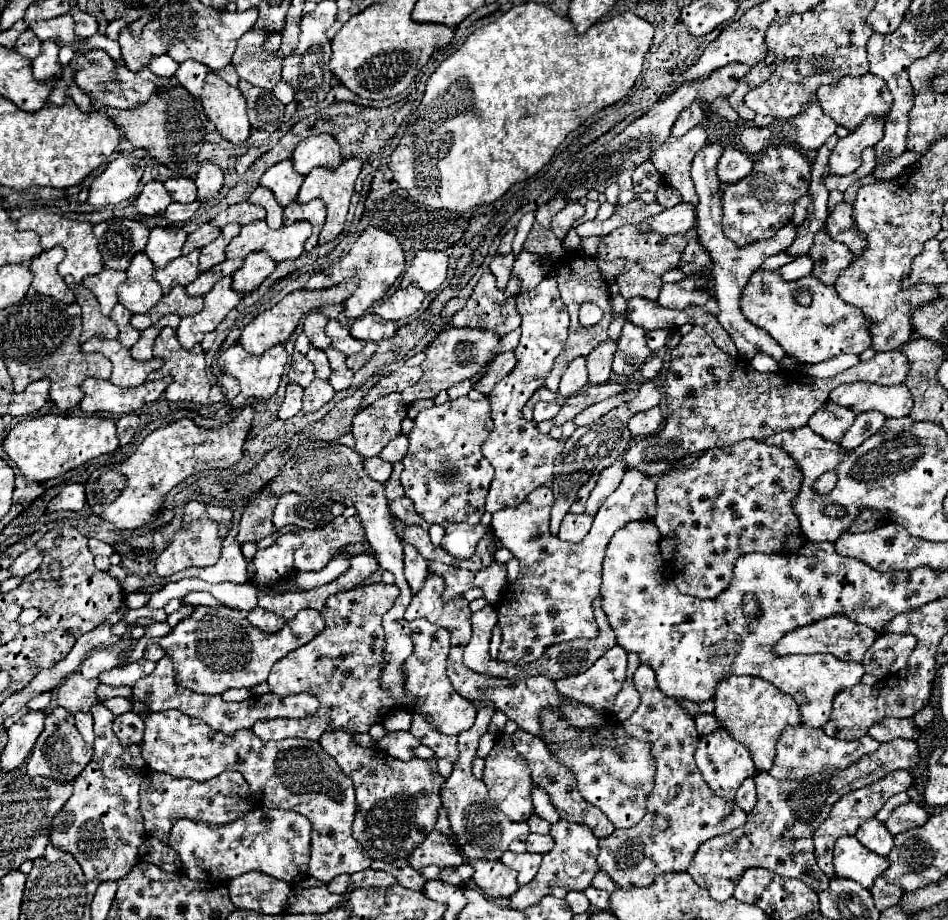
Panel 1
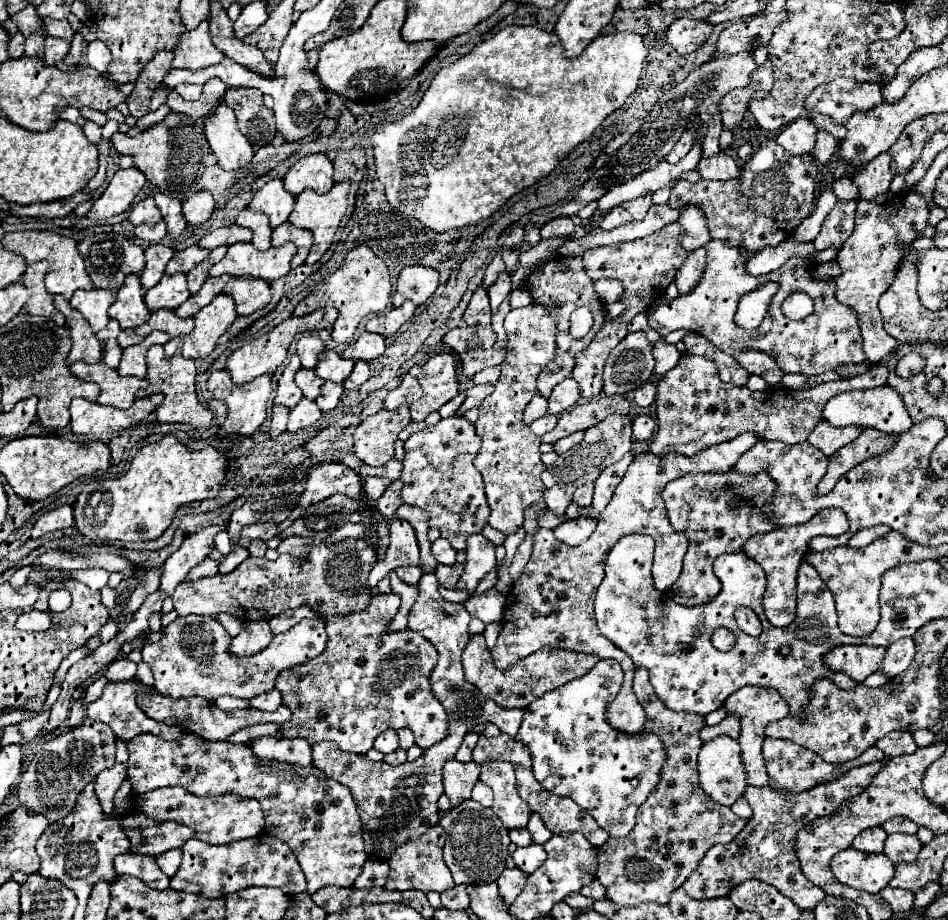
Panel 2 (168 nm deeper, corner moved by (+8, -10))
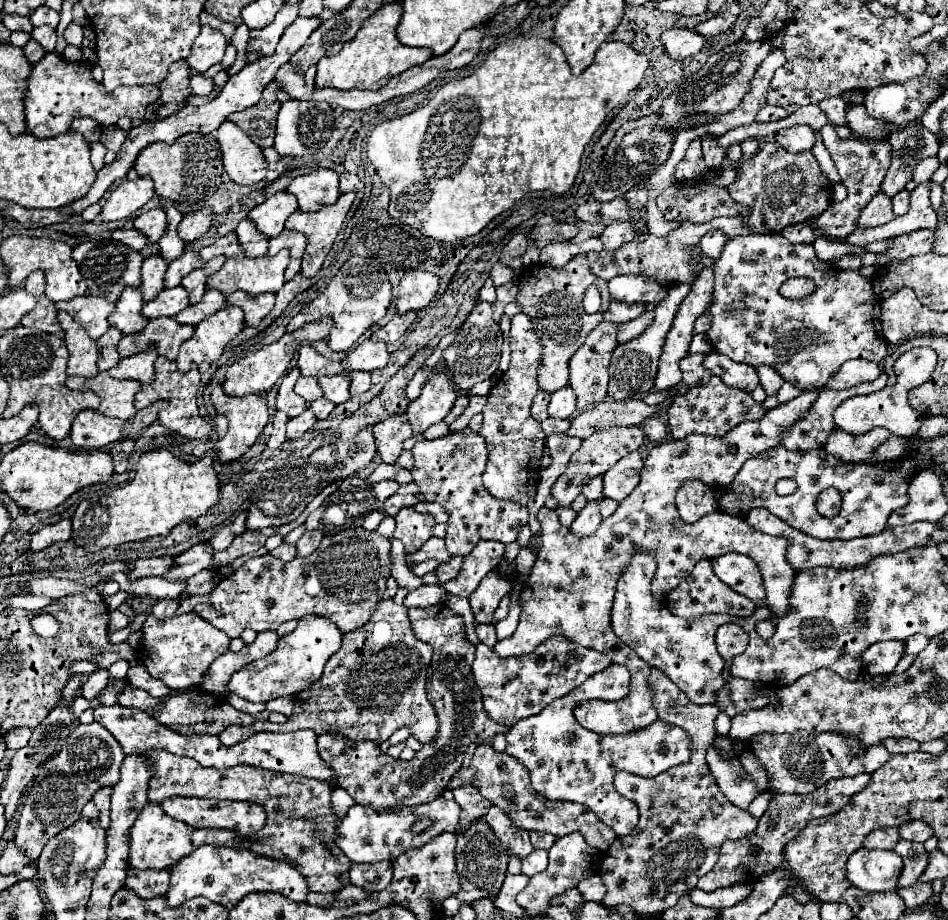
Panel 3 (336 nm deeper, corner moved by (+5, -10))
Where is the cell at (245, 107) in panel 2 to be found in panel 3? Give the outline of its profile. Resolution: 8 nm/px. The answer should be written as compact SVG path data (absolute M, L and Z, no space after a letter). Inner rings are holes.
M270 82L264 88L258 104L228 116L228 120L238 124L260 148L268 148L274 144L276 116L278 116L278 108L280 108L280 102L276 100L278 90L280 90L280 86Z

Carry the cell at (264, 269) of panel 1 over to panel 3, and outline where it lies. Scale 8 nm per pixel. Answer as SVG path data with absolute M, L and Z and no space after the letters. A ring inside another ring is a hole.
M236 292L236 294L228 296L226 302L240 306L244 310L248 326L258 326L260 320L266 314L270 314L270 310L274 308L274 294L266 292L266 294L260 294L260 296L248 296L246 292Z

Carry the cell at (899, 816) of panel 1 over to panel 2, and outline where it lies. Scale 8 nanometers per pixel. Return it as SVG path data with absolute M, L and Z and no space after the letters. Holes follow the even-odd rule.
M889 834L883 854L891 858L895 864L899 864L899 862L915 862L919 850L921 850L921 842L917 836Z

